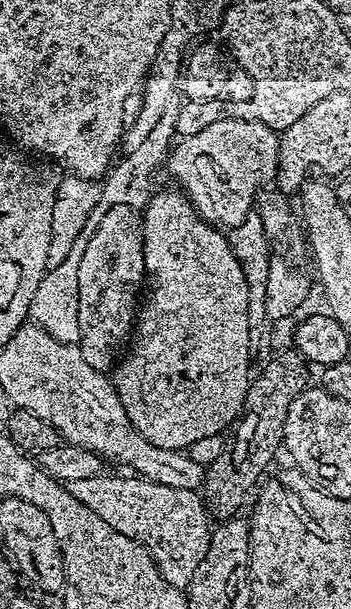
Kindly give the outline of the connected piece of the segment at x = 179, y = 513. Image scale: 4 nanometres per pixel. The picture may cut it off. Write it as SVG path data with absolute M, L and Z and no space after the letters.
M103 473L76 481L72 490L80 505L88 505L116 533L124 533L124 537L132 537L132 541L139 543L154 559L168 585L189 587L192 573L196 573L200 561L204 561L204 553L208 553L212 530L212 519L201 494L188 489L168 489L168 485L156 485L141 477L129 478Z

